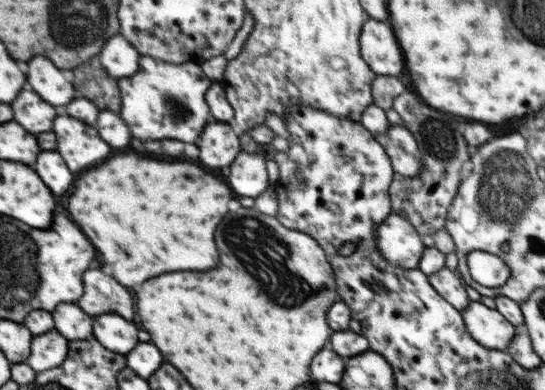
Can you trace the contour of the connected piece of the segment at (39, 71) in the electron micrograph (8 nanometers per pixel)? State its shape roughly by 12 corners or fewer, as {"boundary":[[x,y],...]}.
{"boundary":[[47,57],[27,63],[31,89],[53,107],[75,87]]}

